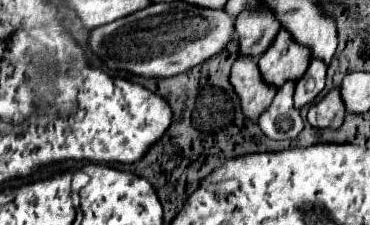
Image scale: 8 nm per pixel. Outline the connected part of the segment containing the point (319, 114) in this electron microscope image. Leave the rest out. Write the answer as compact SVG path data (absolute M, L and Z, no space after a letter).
M330 90L328 96L318 102L316 106L310 108L308 112L308 124L312 128L340 128L342 120L344 120L344 106L340 102L340 90Z

